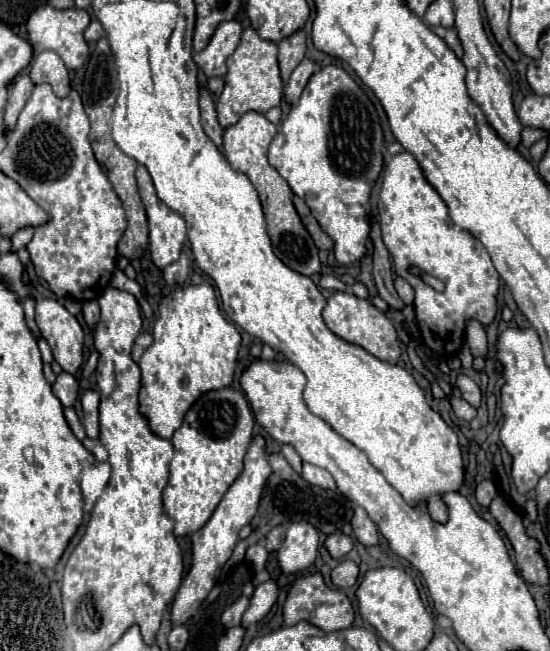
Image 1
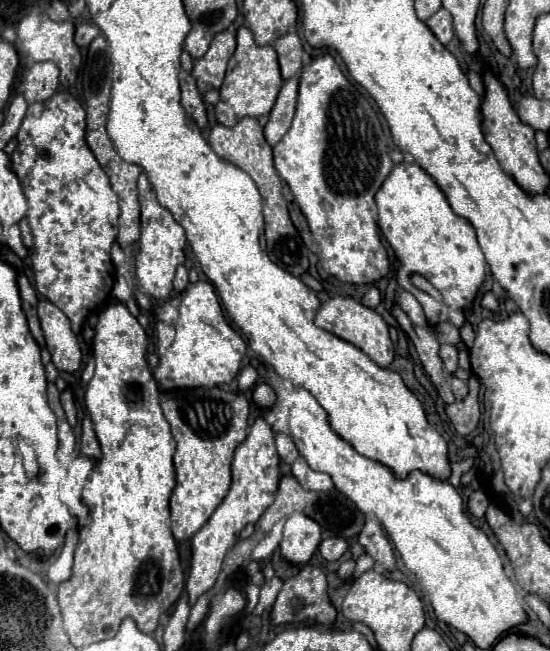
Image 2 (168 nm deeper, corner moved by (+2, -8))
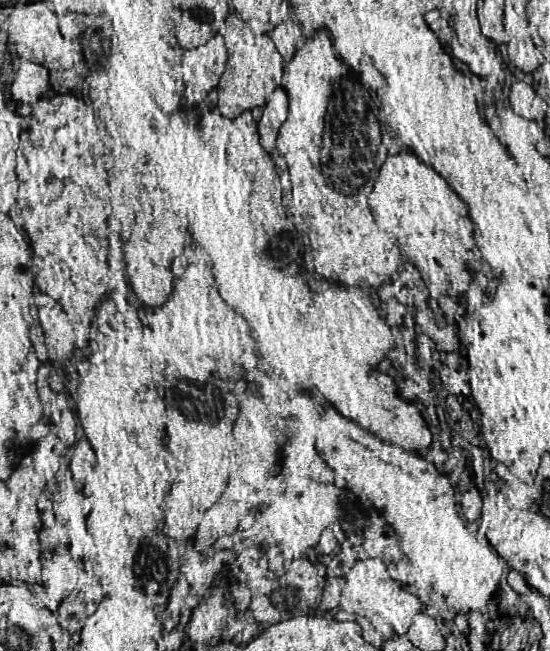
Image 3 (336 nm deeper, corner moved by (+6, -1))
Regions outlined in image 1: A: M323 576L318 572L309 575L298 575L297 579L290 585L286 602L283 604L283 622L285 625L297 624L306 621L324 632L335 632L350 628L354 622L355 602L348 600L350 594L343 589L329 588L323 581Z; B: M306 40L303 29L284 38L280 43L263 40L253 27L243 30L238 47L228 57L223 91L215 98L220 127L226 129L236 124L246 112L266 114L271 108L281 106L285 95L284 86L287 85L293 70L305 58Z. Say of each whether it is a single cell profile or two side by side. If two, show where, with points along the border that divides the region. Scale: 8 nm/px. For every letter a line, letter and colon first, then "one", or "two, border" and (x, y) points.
A: one
B: two, border (277, 43), (276, 59), (280, 79), (284, 85)

